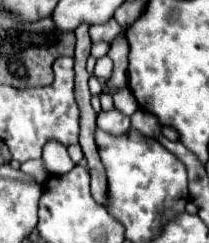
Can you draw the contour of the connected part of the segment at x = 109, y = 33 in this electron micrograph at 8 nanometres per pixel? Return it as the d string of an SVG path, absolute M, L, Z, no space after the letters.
M109 19L107 23L103 23L103 25L93 25L91 29L89 29L89 35L91 35L91 41L93 43L99 43L99 41L107 41L107 43L111 43L117 35L121 35L123 33L123 29L117 25L117 21L115 19Z

